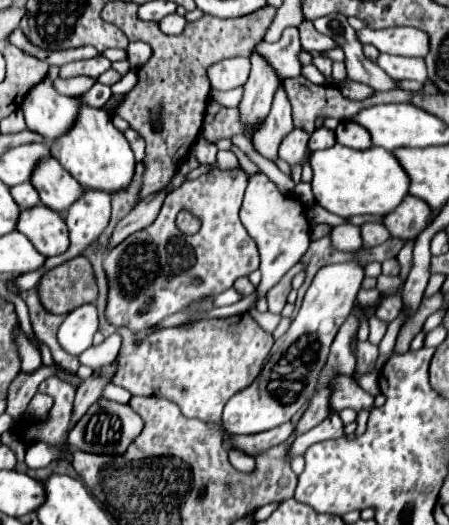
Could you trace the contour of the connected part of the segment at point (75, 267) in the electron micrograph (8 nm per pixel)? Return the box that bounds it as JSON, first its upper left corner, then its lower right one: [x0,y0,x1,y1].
[39,255,97,315]

